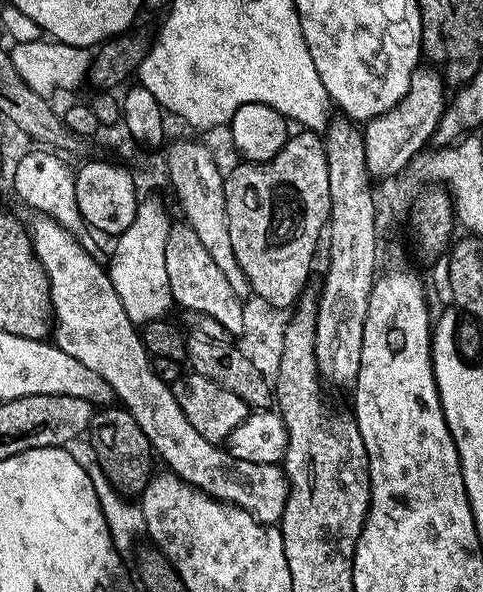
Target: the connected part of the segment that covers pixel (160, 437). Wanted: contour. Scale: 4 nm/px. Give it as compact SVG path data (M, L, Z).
M37 216L33 223L28 223L27 231L30 240L33 241L33 250L37 253L39 264L45 269L45 276L49 281L49 304L53 317L51 334L58 348L67 352L67 356L75 356L79 364L87 364L91 372L99 372L99 376L103 376L103 380L111 384L114 395L126 402L122 403L127 407L129 415L139 424L139 428L143 428L156 457L160 461L162 458L169 465L166 467L172 473L178 474L183 481L190 482L195 489L202 490L210 498L215 498L218 502L230 502L233 506L246 510L259 522L280 523L285 514L285 505L289 495L289 479L286 478L284 469L280 465L260 466L251 464L247 460L239 460L234 454L230 454L228 449L199 436L199 432L191 428L187 416L183 416L183 408L179 408L175 400L172 385L164 383L153 370L151 356L141 343L138 327L129 319L127 312L123 312L123 300L119 300L119 292L115 292L106 267L100 266L77 243L80 241L74 235L68 234L53 218Z

